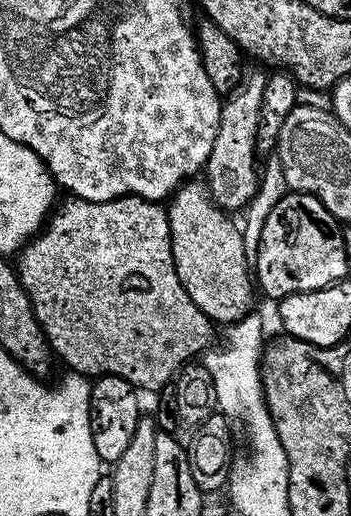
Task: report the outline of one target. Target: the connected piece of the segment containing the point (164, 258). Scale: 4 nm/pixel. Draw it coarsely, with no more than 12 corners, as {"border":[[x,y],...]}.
{"border":[[68,196],[16,258],[52,352],[158,392],[211,347],[168,211]]}

